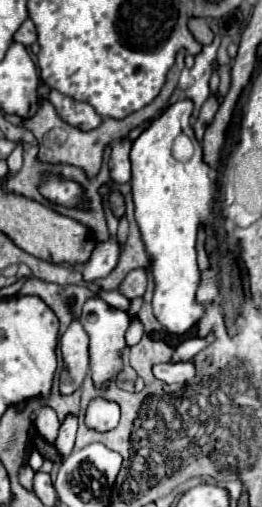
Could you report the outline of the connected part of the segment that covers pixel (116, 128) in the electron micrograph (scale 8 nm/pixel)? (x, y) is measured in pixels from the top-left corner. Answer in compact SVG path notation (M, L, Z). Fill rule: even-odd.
M181 49L181 51L177 53L177 61L175 61L175 65L173 65L171 71L169 71L167 83L165 83L165 87L161 89L159 97L155 97L155 101L151 101L151 105L147 105L147 107L131 113L131 117L125 117L123 121L111 121L109 117L105 117L105 119L101 121L101 125L99 125L97 129L91 129L91 131L81 131L81 129L77 129L77 127L67 125L65 121L59 119L59 115L55 113L55 107L53 107L49 101L43 101L43 105L39 107L39 113L37 113L31 121L23 121L25 127L27 127L27 129L35 135L35 139L39 141L39 159L45 161L45 163L69 163L69 165L77 165L77 167L85 169L89 177L97 175L97 171L99 171L99 167L101 167L101 153L103 153L105 145L109 145L109 143L115 141L115 139L123 139L129 131L133 131L135 127L143 125L143 123L149 121L151 117L155 117L155 115L169 103L169 99L171 99L171 95L173 95L173 91L175 91L175 87L177 87L179 73L181 73L181 69L185 67L183 59L185 59L185 49Z

